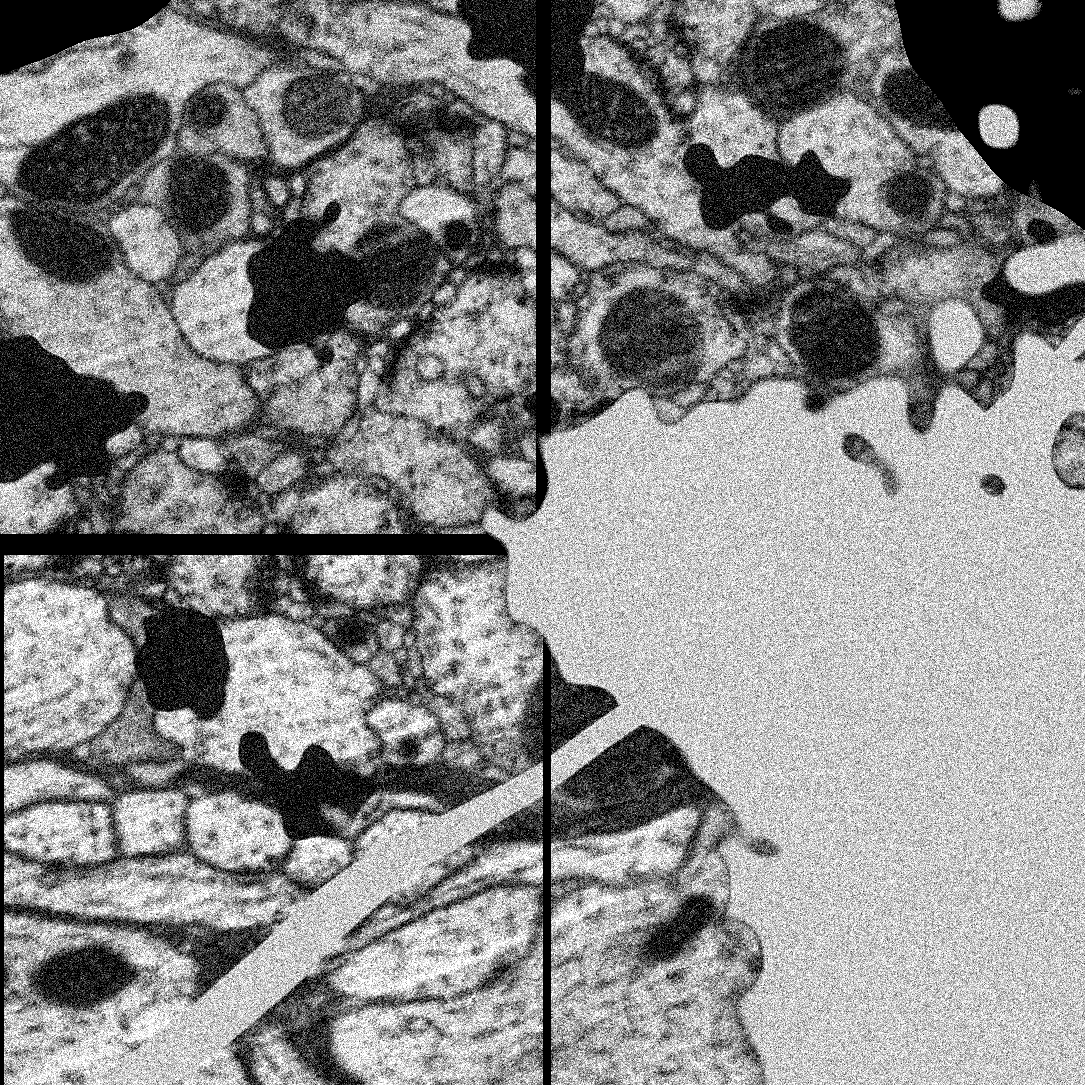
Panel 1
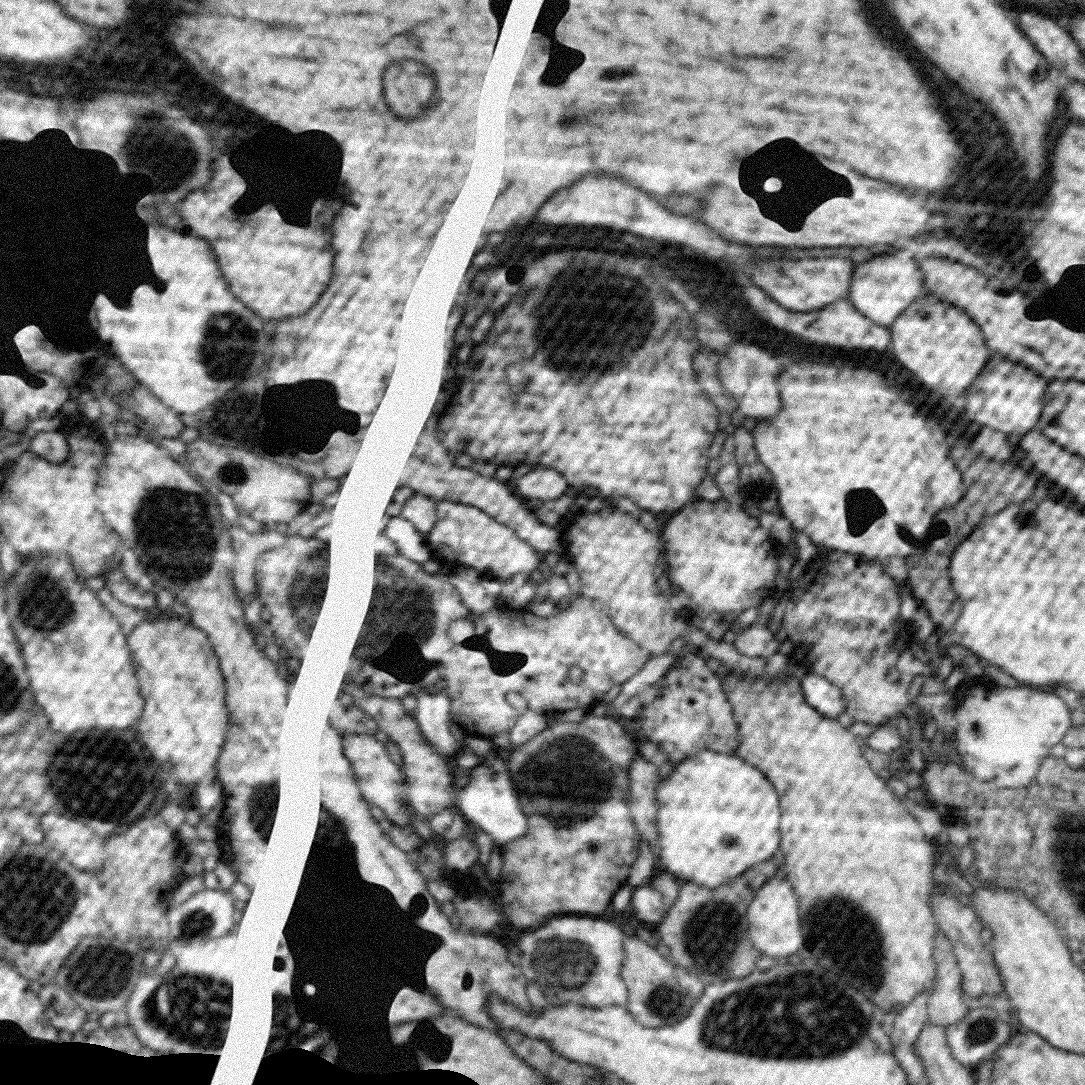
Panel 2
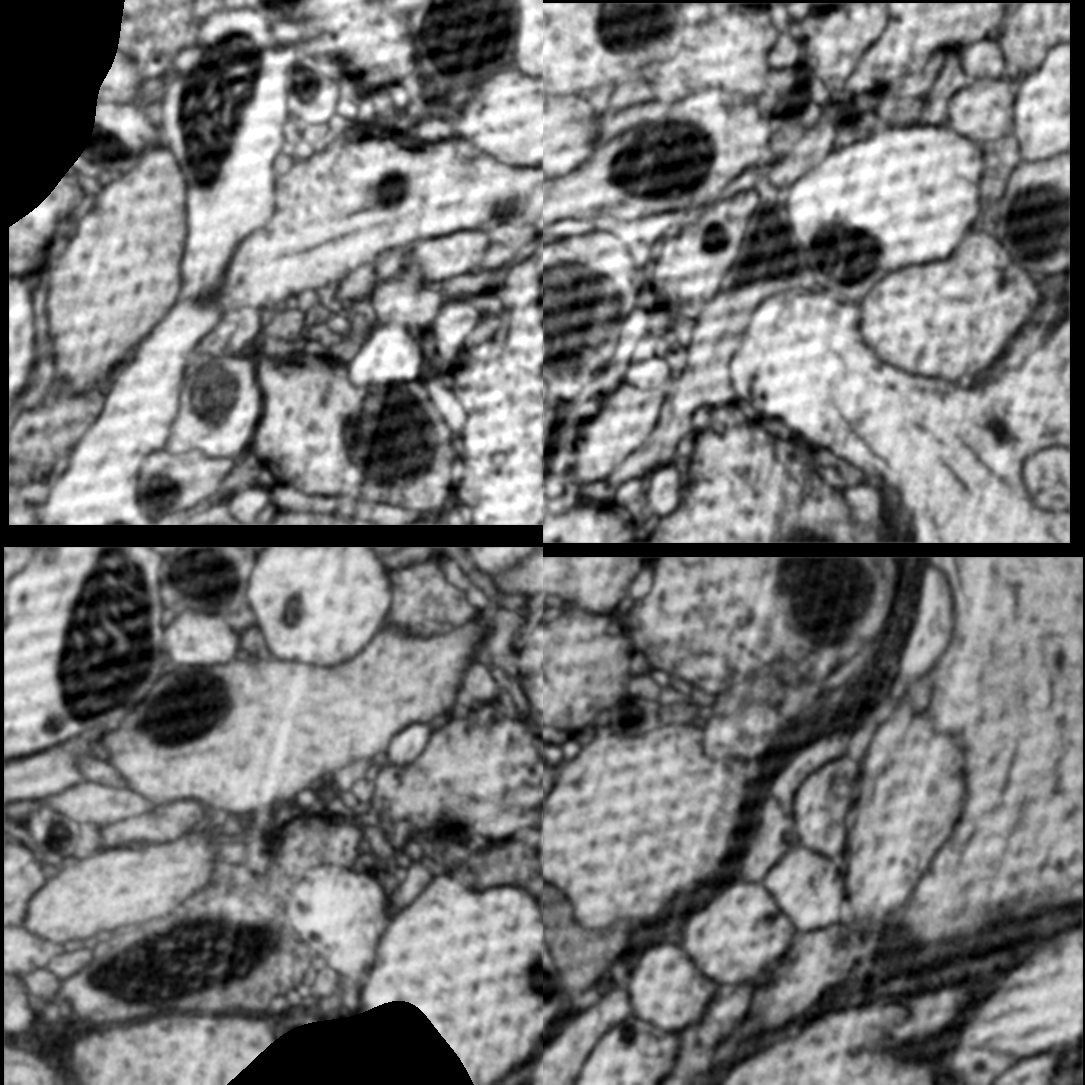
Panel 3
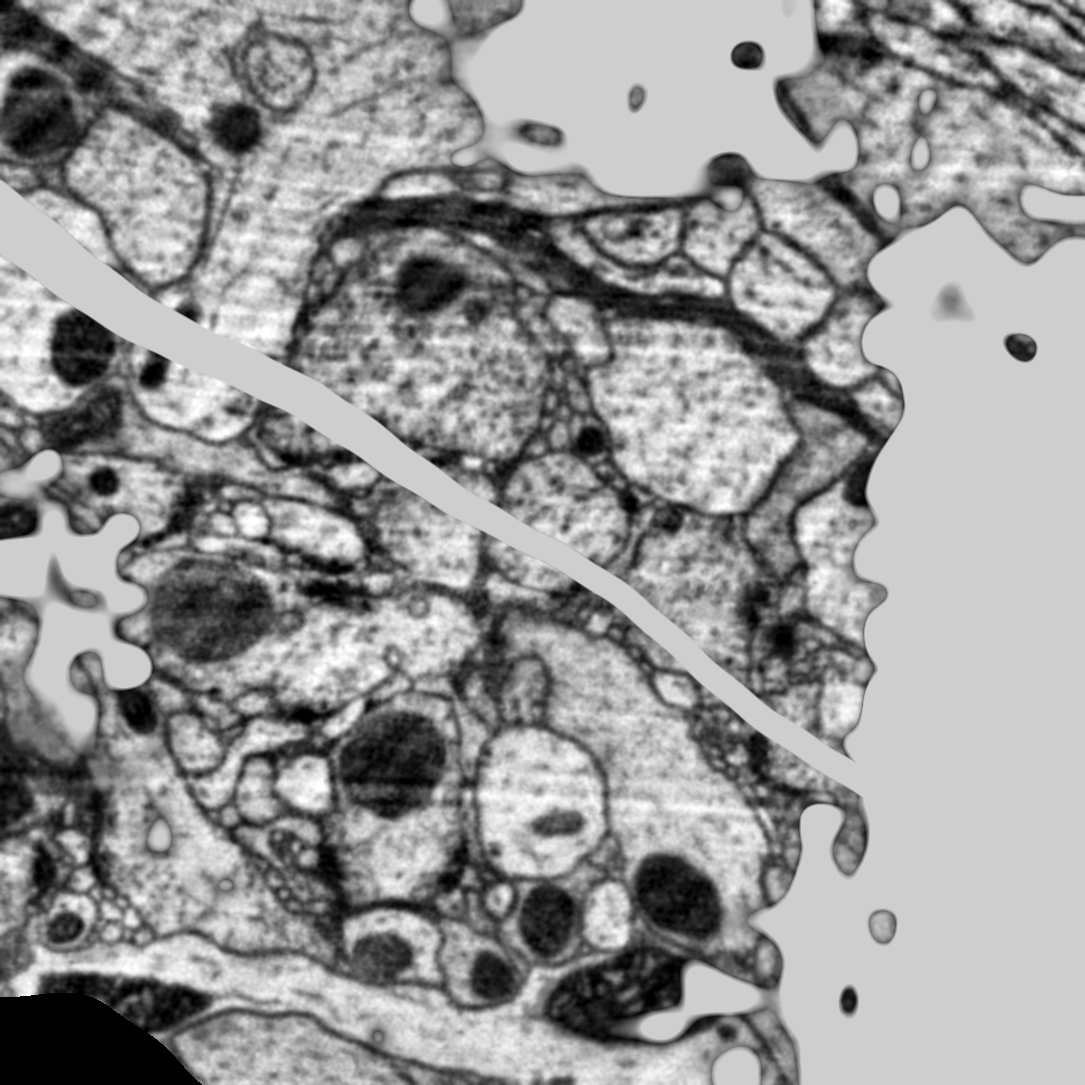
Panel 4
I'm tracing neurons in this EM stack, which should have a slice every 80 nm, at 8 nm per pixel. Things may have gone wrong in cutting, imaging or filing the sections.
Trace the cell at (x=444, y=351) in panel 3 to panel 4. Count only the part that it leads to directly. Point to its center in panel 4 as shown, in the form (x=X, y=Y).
(x=263, y=736)

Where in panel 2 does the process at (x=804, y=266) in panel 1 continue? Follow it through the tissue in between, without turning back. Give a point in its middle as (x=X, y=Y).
(x=117, y=581)

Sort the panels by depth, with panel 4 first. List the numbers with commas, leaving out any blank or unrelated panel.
4, 3, 2, 1

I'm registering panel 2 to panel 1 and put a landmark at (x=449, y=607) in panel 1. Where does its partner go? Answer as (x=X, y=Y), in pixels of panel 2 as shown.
(x=668, y=483)

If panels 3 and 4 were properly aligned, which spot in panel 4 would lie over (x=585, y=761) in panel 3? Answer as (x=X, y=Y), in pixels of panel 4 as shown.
(x=649, y=484)

